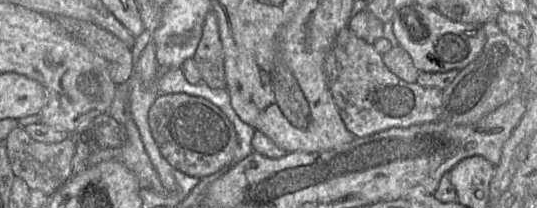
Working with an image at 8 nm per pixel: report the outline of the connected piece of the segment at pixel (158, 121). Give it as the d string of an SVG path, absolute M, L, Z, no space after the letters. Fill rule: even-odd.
M185 93L159 95L149 110L148 122L162 156L189 176L203 178L235 164L239 139L234 125L204 97Z

